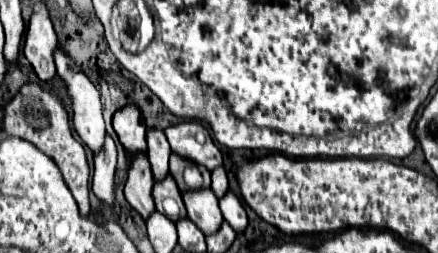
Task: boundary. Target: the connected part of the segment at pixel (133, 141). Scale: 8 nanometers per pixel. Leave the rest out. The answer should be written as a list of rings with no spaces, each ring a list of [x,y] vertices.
[[[128,104],[114,114],[114,130],[120,142],[124,144],[128,156],[134,154],[136,150],[140,152],[146,150],[146,138],[144,138],[146,126],[140,114],[140,108],[136,104]]]

